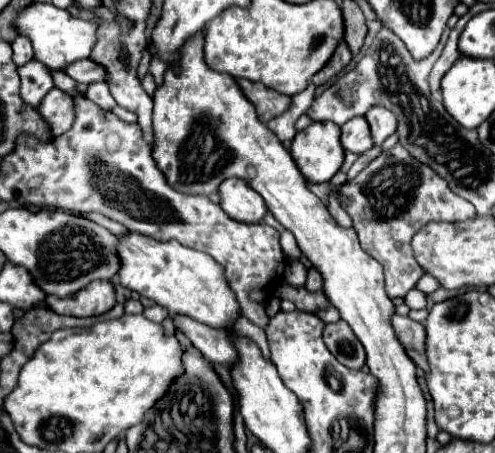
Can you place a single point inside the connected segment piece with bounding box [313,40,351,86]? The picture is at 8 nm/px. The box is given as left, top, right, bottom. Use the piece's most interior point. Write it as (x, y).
(342, 57)

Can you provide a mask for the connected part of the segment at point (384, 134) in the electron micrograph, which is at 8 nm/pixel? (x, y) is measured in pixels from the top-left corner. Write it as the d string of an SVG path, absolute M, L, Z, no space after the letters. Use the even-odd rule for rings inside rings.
M375 106L365 114L369 126L371 126L371 136L373 136L373 144L381 146L385 142L385 138L389 138L391 134L395 134L397 130L397 120L395 116L383 108L383 106Z

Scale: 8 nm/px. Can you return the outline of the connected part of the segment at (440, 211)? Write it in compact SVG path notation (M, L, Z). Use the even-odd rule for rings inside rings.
M403 146L381 152L355 180L343 184L341 206L353 220L361 248L385 268L385 290L391 298L405 296L419 278L423 268L411 254L411 238L429 222L459 222L475 218L471 202L449 190L447 182L429 166L417 162Z

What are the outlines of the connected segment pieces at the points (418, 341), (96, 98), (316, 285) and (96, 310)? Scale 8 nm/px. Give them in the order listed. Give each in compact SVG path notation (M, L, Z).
M393 314L391 324L395 328L397 338L401 340L407 356L425 372L429 370L427 366L427 354L425 354L425 326L419 322L413 322L409 316L399 316Z
M105 82L89 84L85 96L87 96L91 102L95 102L97 106L101 106L103 110L111 110L111 108L117 104L117 102L113 100L113 96L111 96L111 92L109 92L109 86L107 86Z
M309 268L309 276L307 276L307 282L305 282L305 288L315 292L315 290L321 290L323 288L323 276L319 274L319 270L315 268Z
M91 282L83 290L75 292L73 296L67 298L55 298L47 296L45 298L47 306L65 316L99 316L115 306L115 288L111 282Z

